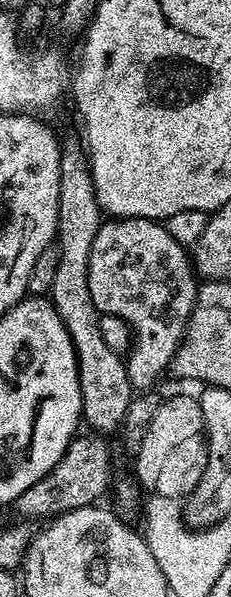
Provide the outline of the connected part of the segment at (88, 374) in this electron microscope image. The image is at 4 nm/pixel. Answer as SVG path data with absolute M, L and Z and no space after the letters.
M65 145L60 158L60 202L56 233L58 265L48 299L53 304L56 314L60 314L74 347L80 378L82 420L90 423L94 427L91 429L98 434L119 431L132 399L126 361L111 350L108 342L104 342L104 334L100 334L98 321L100 313L92 302L92 290L88 290L88 254L92 250L98 226L103 220L104 214L98 207L90 162L83 145Z

